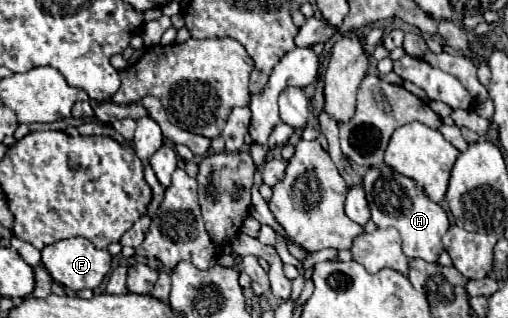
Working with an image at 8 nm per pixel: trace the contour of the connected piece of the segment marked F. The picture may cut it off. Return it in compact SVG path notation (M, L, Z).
M82 237L62 239L42 249L42 265L48 269L54 281L58 281L60 285L72 291L96 289L106 277L106 273L110 271L110 263L112 263L112 257L106 249L96 249L88 239L82 239Z

